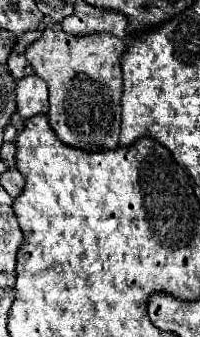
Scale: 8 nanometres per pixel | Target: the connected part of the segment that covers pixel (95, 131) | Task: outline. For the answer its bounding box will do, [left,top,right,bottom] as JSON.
[25,23,125,151]

